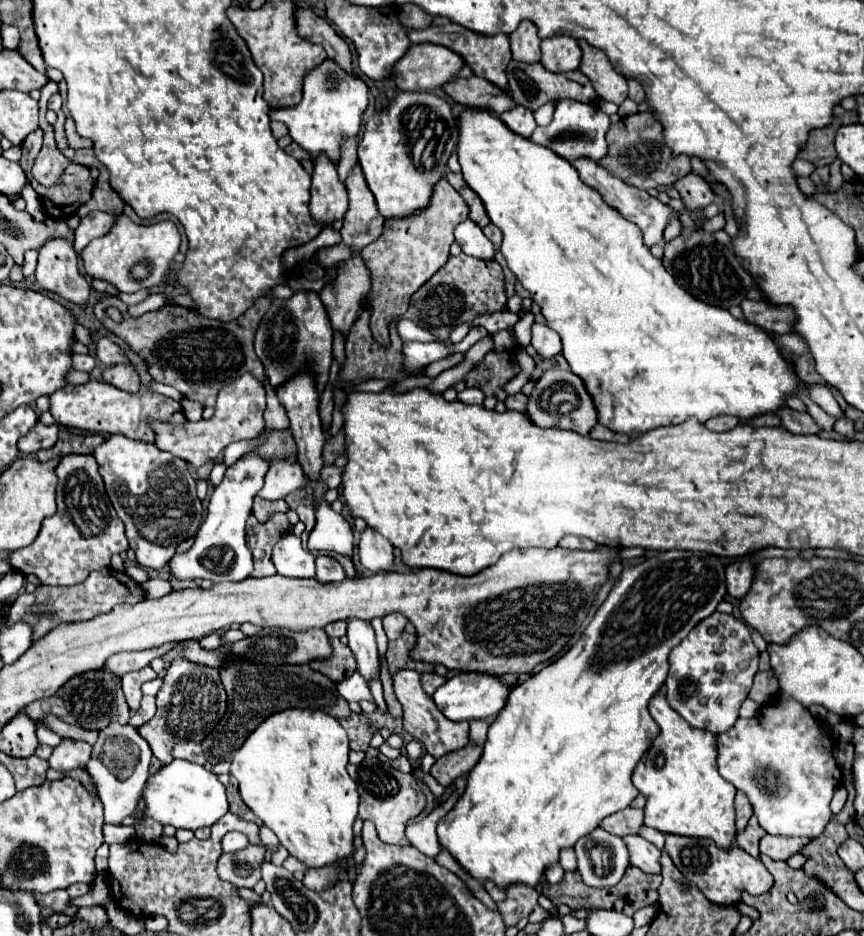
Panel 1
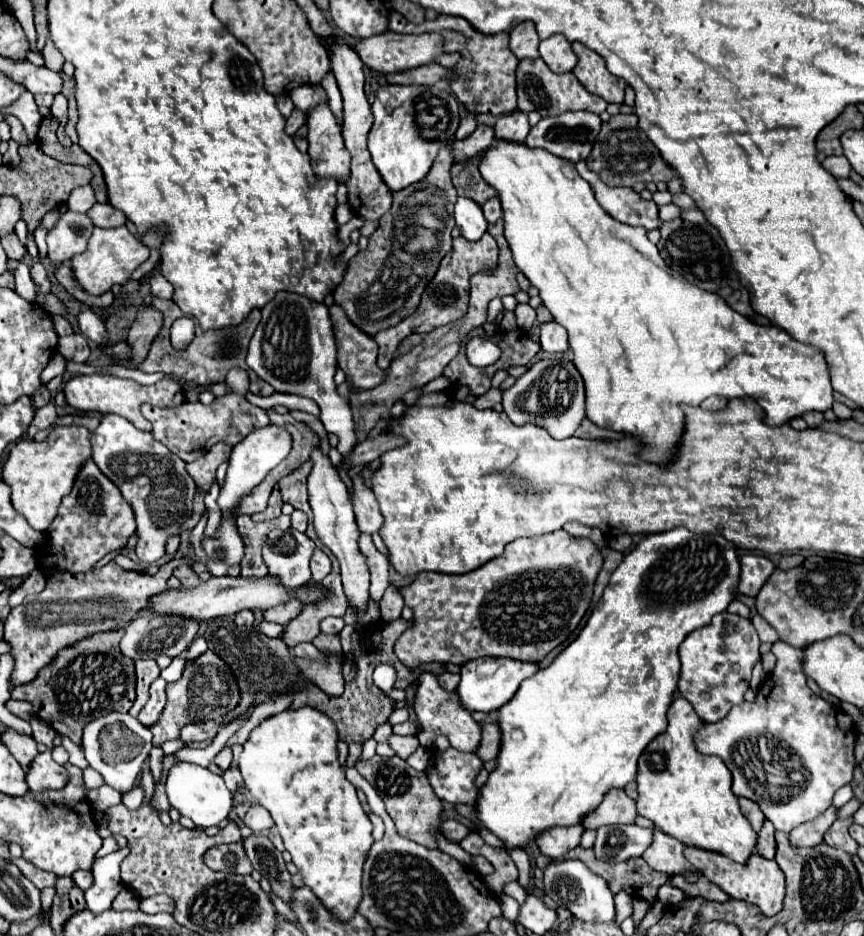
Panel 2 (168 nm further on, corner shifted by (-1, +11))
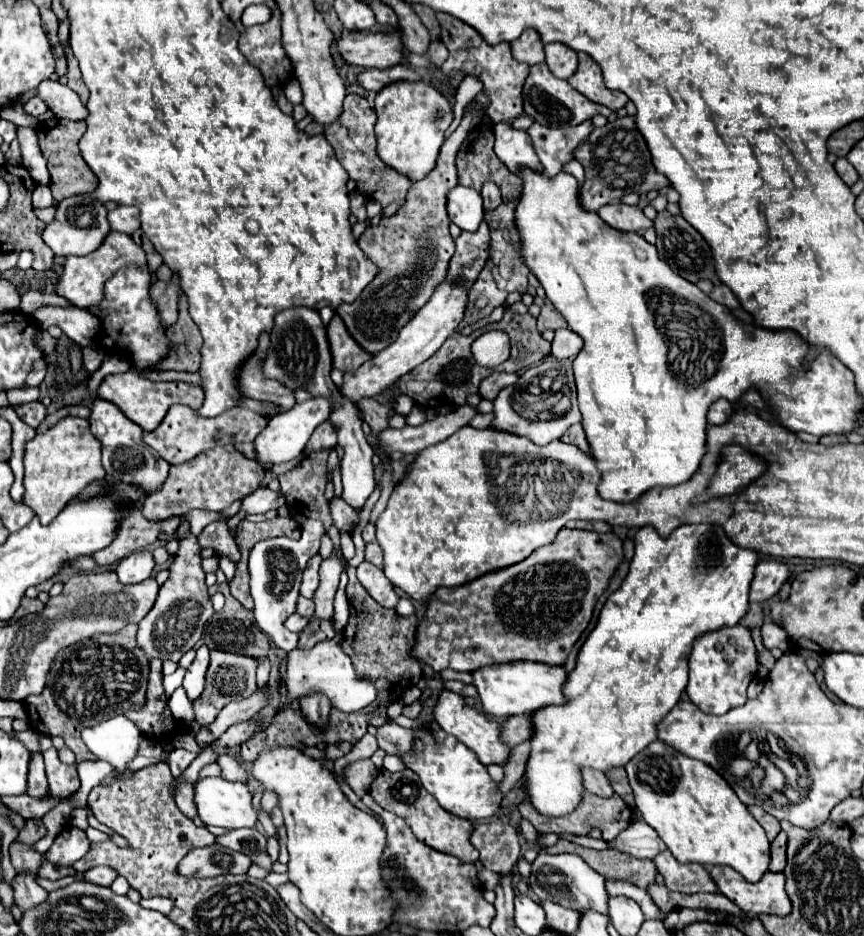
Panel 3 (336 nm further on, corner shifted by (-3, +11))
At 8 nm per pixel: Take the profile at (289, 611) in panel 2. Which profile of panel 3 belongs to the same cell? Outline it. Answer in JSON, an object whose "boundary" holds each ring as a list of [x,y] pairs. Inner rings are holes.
{"boundary":[[[299,597],[295,613],[299,613],[301,617],[307,617],[307,619],[311,619],[311,617],[313,617],[313,611],[315,611],[315,605],[313,605],[313,601],[311,601],[311,599],[305,599],[305,597]]]}

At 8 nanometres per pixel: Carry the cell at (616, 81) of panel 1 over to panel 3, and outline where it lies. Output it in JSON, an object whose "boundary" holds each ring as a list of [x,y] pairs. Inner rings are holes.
{"boundary":[[[579,53],[579,67],[567,81],[587,99],[607,105],[609,109],[621,109],[629,101],[623,91],[611,91],[605,87],[601,67],[587,53]]]}

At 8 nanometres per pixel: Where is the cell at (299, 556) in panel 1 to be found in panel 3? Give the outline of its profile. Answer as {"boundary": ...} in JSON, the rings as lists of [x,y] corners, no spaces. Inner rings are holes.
{"boundary":[[[307,521],[301,533],[301,539],[289,537],[273,537],[259,541],[251,549],[249,557],[249,573],[251,573],[251,595],[255,599],[255,621],[259,629],[269,635],[269,639],[283,651],[293,651],[299,643],[299,635],[291,633],[283,627],[283,621],[295,613],[295,603],[299,597],[299,587],[303,579],[303,571],[307,561],[319,551],[319,537],[325,533],[321,521]]]}

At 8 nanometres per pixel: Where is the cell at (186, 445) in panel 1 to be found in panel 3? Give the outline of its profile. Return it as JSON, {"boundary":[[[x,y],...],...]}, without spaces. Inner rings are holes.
{"boundary":[[[173,405],[173,407],[169,407],[161,425],[155,431],[145,433],[143,439],[149,447],[153,447],[157,451],[159,457],[167,459],[171,465],[179,465],[217,445],[251,443],[257,437],[257,433],[265,429],[265,425],[267,425],[267,419],[263,415],[253,413],[253,411],[241,411],[241,407],[231,407],[225,413],[213,417],[213,419],[207,419],[207,417],[201,417],[199,411],[195,411],[187,405]]]}

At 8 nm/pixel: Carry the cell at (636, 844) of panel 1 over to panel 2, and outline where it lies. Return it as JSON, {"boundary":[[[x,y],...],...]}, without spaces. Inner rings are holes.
{"boundary":[[[657,829],[651,847],[643,853],[643,859],[647,861],[649,867],[653,867],[655,871],[663,871],[669,877],[697,871],[695,867],[691,867],[691,863],[687,863],[683,855],[683,845]]]}

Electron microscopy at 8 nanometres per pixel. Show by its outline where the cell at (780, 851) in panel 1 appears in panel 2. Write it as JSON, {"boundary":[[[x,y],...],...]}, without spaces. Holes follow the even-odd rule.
{"boundary":[[[829,807],[823,815],[819,815],[817,819],[797,827],[791,831],[791,843],[797,847],[811,847],[811,845],[819,845],[825,831],[833,825],[833,821],[837,819],[835,811],[839,811],[837,807]]]}

